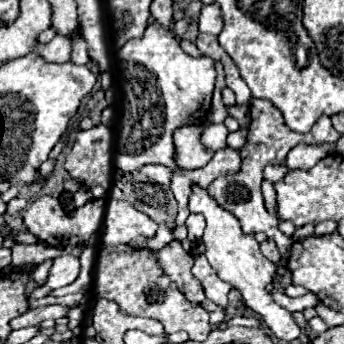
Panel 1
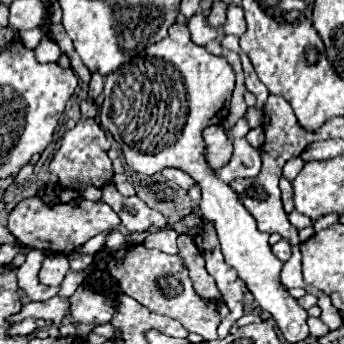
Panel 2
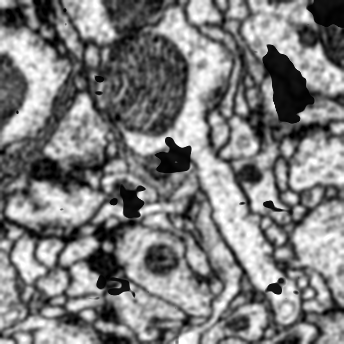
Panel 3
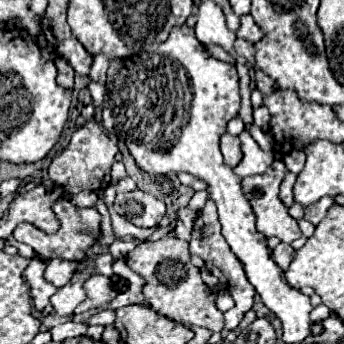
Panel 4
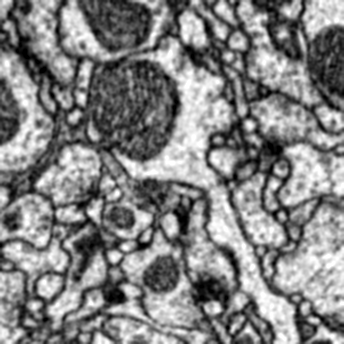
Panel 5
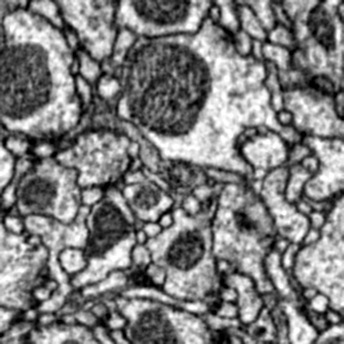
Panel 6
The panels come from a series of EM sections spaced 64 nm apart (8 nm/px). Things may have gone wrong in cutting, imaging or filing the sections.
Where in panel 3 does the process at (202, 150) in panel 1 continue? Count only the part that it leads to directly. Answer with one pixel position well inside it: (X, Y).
(221, 129)

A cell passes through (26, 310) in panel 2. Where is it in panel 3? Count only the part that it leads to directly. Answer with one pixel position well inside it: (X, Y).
(55, 283)

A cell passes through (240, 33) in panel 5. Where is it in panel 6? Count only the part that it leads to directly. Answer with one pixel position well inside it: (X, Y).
(283, 37)

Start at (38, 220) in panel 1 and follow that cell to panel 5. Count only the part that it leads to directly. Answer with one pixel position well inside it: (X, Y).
(34, 262)

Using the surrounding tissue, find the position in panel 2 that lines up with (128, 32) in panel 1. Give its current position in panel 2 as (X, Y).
(153, 32)

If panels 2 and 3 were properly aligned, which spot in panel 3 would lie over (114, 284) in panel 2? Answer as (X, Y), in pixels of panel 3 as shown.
(106, 264)

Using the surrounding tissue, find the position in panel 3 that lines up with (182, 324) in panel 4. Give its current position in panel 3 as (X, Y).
(174, 305)

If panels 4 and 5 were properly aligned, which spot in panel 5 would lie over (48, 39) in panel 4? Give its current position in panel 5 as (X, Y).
(30, 52)

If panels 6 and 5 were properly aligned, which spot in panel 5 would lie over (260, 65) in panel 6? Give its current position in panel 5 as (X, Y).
(226, 75)

